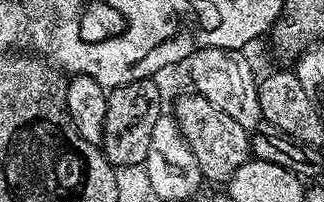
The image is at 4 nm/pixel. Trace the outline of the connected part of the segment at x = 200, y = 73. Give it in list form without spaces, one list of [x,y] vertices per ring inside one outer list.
[[[205,48],[194,53],[188,61],[190,80],[194,83],[193,91],[208,98],[216,110],[224,110],[228,118],[240,122],[248,130],[254,130],[263,123],[260,102],[258,101],[258,80],[250,69],[248,61],[241,51],[232,48]]]

